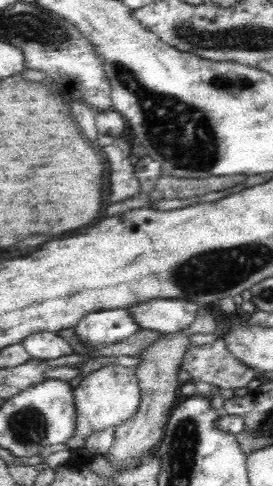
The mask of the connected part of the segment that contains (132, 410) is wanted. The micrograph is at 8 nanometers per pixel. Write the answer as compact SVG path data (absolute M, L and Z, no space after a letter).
M120 364L107 365L84 376L74 390L78 427L75 435L67 442L68 446L72 450L83 448L87 438L95 432L102 432L107 428L115 429L134 416L140 405L138 381L136 370Z

